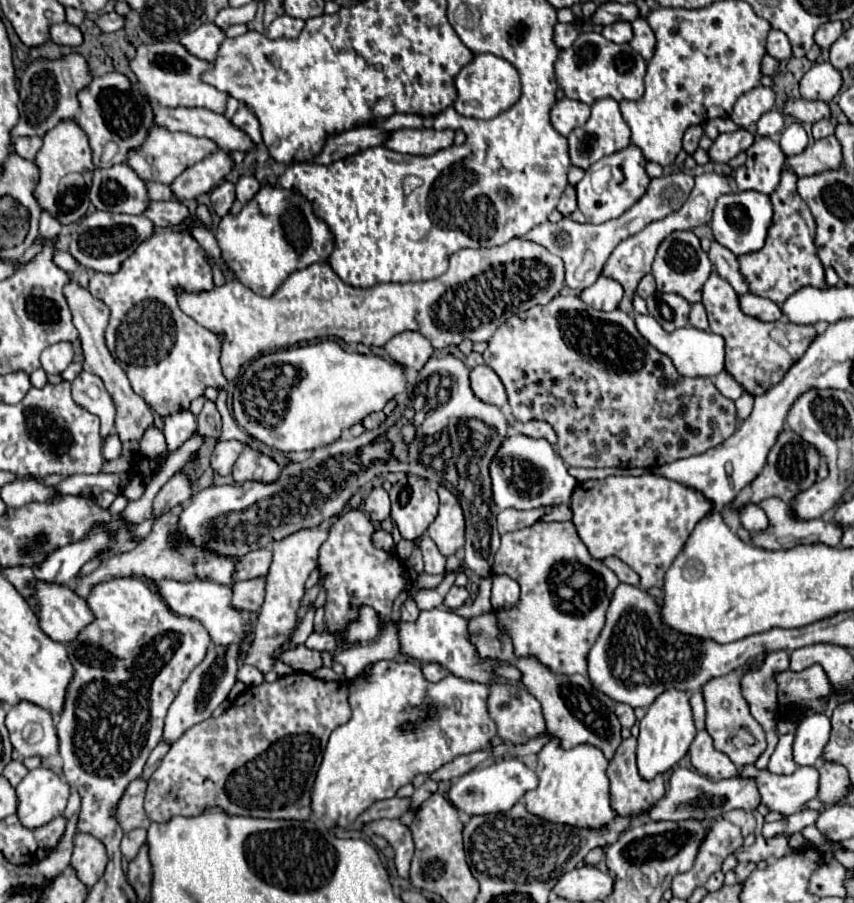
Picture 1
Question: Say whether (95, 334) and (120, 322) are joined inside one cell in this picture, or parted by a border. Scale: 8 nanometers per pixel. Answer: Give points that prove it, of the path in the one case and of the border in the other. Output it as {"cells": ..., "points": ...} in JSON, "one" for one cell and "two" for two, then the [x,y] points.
{"cells":"two","points":[[101,301],[103,301],[109,307],[110,310],[110,320],[105,330],[105,338],[107,348],[109,348],[110,353],[114,356]]}

